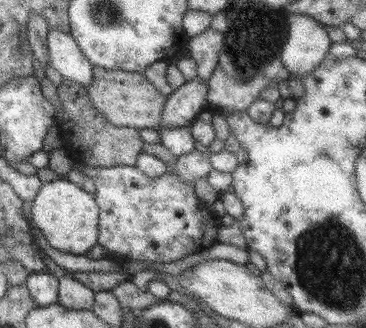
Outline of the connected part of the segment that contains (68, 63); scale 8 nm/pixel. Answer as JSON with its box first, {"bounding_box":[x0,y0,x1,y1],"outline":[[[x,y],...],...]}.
{"bounding_box":[46,28,93,89],"outline":[[[49,28],[46,46],[51,67],[67,82],[77,83],[87,89],[93,80],[93,66],[81,54],[71,35]]]}

